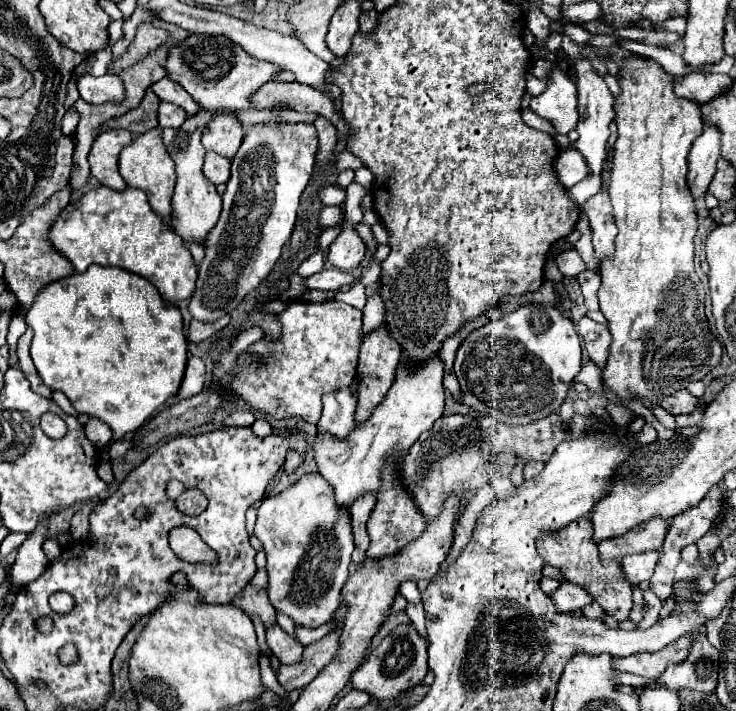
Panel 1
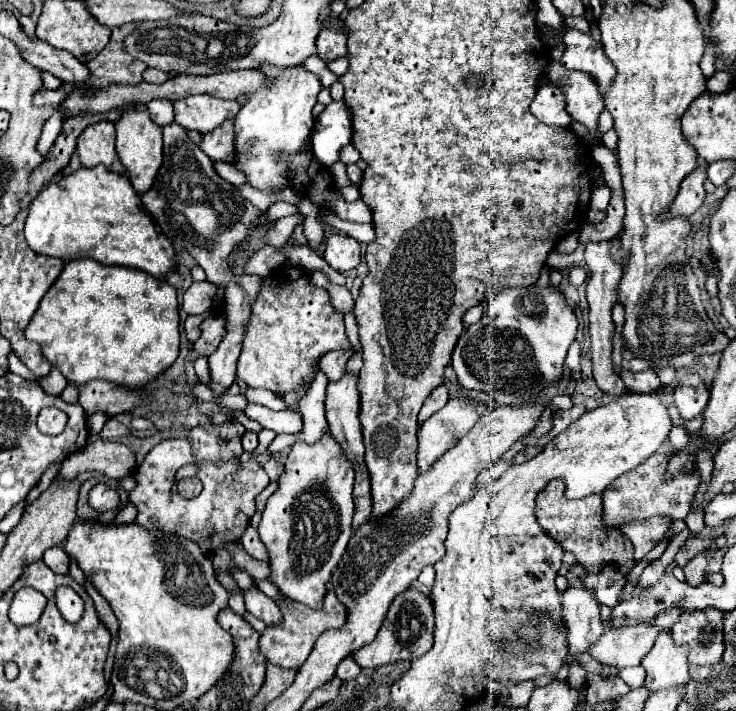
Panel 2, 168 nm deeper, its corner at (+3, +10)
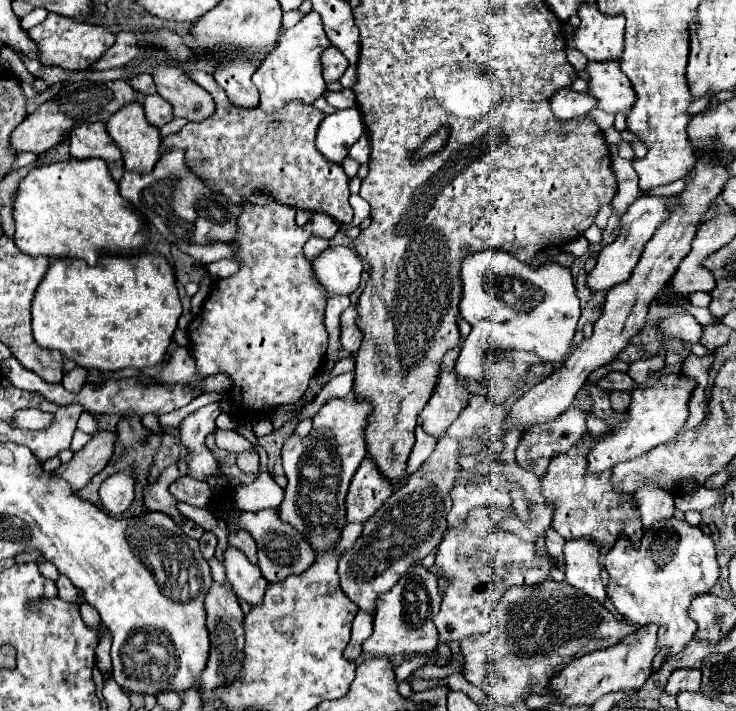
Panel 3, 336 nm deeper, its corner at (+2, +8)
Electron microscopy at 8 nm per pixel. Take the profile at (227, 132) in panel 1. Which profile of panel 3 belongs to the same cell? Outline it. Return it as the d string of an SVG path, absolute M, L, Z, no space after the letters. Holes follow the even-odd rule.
M161 64L155 68L153 78L159 96L163 96L173 106L175 118L201 122L207 120L207 116L215 114L215 102L211 94L191 82L181 68Z

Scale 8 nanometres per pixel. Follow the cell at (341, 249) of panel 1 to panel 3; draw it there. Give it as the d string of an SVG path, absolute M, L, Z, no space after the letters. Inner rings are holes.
M331 246L313 260L313 272L327 294L351 294L359 286L363 264L347 246Z

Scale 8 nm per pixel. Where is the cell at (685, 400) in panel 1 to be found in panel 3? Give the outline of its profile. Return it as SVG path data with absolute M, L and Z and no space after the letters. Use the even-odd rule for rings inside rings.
M609 372L607 376L603 376L597 382L603 390L623 390L623 392L631 392L637 388L635 380L627 374L627 372Z

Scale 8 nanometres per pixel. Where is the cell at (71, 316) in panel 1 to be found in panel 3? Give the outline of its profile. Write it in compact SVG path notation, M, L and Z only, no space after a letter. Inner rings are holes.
M147 252L141 256L105 256L95 266L79 258L59 258L51 262L35 292L31 316L33 338L41 348L59 350L63 358L73 360L81 368L95 368L107 374L123 368L143 370L161 364L173 342L173 332L181 316L181 302L173 270L163 256Z

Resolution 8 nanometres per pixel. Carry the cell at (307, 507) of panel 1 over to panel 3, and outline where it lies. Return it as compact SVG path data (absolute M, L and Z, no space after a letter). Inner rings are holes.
M331 398L317 412L317 416L313 416L313 438L289 436L283 446L283 470L289 482L285 488L285 498L279 506L279 516L283 522L291 524L303 534L317 556L335 548L335 544L341 540L343 526L347 524L345 498L351 478L367 454L363 428L369 410L371 406L367 402L359 402L355 398Z

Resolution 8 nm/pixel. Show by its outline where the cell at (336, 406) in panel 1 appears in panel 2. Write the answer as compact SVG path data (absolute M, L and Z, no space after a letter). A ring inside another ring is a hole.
M332 350L322 356L320 360L320 370L328 374L328 380L338 380L344 376L344 366L352 358L354 350Z

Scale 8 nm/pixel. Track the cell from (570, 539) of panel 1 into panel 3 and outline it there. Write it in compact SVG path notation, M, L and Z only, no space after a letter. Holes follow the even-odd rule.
M581 440L575 448L563 454L555 454L551 458L551 464L547 468L547 474L541 480L541 492L547 504L551 504L553 510L553 522L551 526L563 536L589 536L595 544L601 548L611 548L619 536L625 532L642 533L641 519L638 520L636 510L633 510L633 496L619 496L613 492L609 476L611 472L603 472L599 476L589 476L585 472L587 468L587 446L589 440Z

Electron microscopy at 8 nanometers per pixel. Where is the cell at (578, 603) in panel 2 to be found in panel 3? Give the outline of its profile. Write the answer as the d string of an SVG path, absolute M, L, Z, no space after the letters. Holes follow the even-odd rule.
M571 538L563 548L565 556L565 582L579 588L599 604L605 602L605 586L599 578L601 550L589 538Z

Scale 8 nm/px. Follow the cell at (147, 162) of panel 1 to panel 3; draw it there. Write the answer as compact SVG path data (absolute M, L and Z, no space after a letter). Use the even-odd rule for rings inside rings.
M133 102L115 112L107 122L107 132L119 146L127 172L151 172L161 156L161 136L147 122L143 104Z

